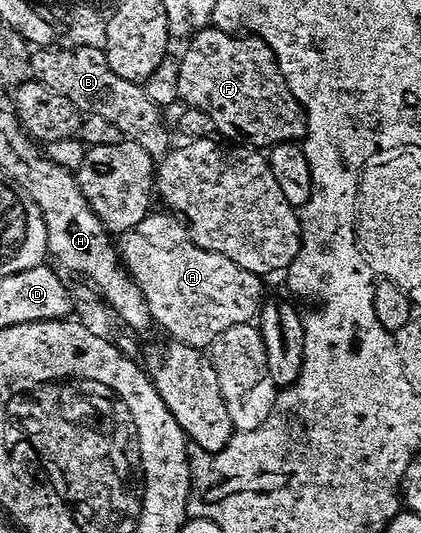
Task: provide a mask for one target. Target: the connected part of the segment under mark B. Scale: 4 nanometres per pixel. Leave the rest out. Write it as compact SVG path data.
M60 45L34 50L31 55L32 74L47 85L47 89L59 93L59 97L67 97L78 111L111 121L124 138L143 145L147 153L155 157L166 155L171 149L171 142L168 129L161 124L163 111L155 105L155 101L151 101L151 97L147 97L144 86L119 77L119 73L107 65L104 50L77 46L70 46L68 50L64 51Z

